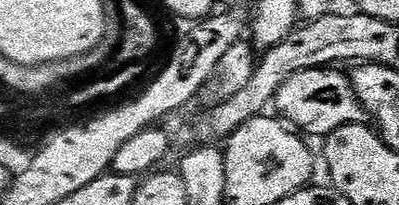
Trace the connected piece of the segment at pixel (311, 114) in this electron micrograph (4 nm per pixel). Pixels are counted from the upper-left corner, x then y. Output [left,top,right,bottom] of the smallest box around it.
[273,66,368,138]

